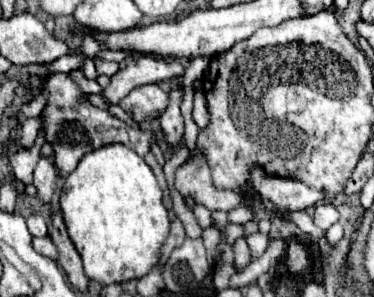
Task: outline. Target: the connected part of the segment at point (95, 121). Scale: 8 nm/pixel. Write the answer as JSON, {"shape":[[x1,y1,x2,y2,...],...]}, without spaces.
{"shape":[[52,72,44,78,30,76,26,80,28,92,38,96,40,92,46,94,46,106,40,112,40,130,44,130,46,142,52,146,54,164,60,170,60,174,66,178,78,164,78,160,106,144,124,144,132,148,138,156,144,156,150,152,150,144,154,140,152,134,144,134,144,130,130,128,126,122,114,118,106,108,96,108,88,102,88,96,80,90,78,82,74,82,70,72]]}

